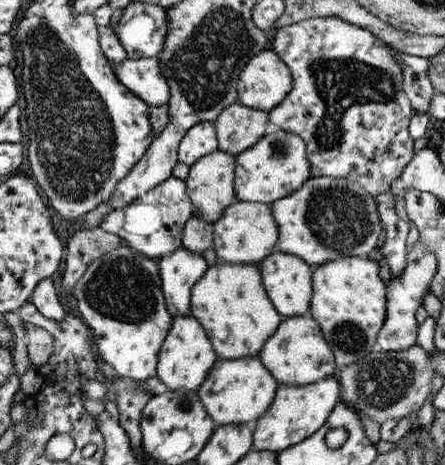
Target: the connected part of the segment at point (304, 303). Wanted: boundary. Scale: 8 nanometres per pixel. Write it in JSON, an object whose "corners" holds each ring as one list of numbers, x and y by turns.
{"corners":[[273,253,261,263,261,275,265,277,265,289,275,309,281,309,284,317,305,316,312,303,311,275,313,269,303,258,289,253]]}

